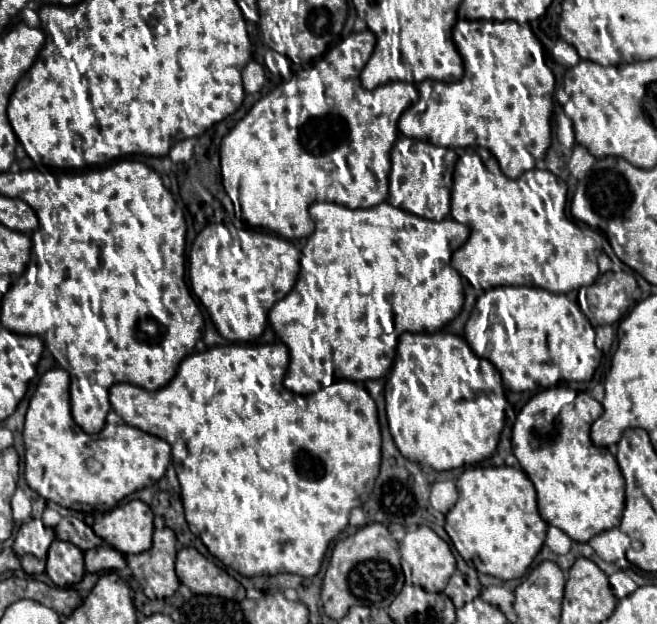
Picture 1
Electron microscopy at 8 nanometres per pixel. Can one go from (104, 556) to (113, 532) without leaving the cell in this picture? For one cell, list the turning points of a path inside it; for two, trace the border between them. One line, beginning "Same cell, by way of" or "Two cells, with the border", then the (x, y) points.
Two cells, with the border (104, 544), (114, 547), (117, 551), (119, 551), (119, 553), (122, 553), (125, 556)

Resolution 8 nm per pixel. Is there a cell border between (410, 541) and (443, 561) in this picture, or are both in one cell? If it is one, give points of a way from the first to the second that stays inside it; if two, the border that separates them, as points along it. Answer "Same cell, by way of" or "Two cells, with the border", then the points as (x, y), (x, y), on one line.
Same cell, by way of (440, 559)

